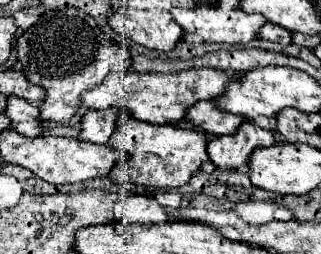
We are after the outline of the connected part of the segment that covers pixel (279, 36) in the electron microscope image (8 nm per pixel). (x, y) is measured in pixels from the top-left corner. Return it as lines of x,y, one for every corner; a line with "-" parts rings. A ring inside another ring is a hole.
266,23
264,29
260,29
260,39
266,39
266,41
274,41
274,43
280,43
280,45
290,45
292,43
292,35
290,31
286,31
284,27
278,27
278,25
272,25
272,23

